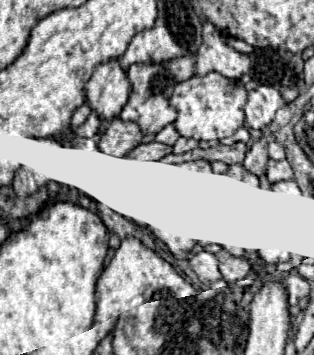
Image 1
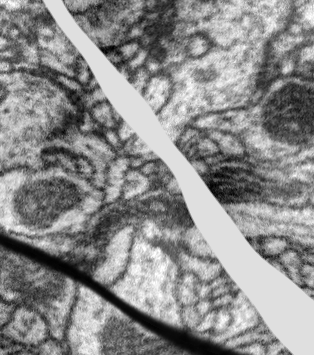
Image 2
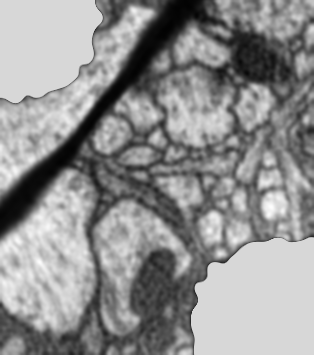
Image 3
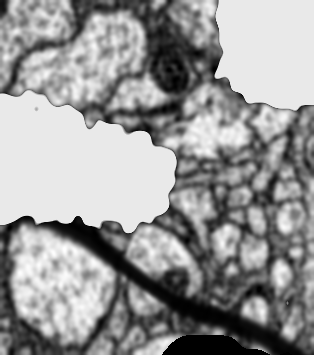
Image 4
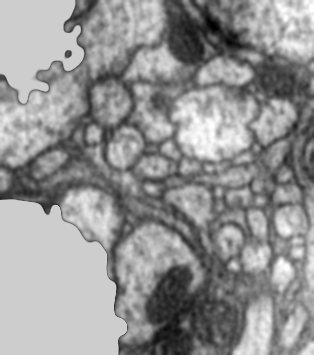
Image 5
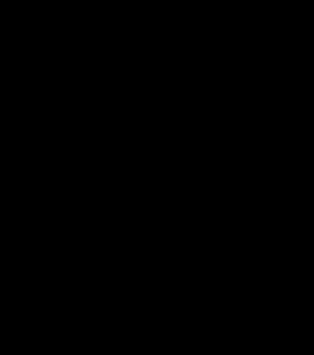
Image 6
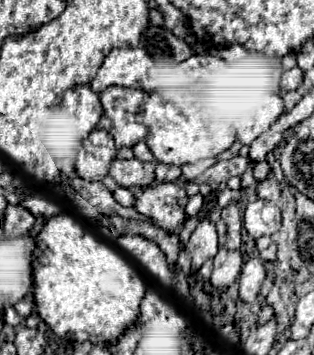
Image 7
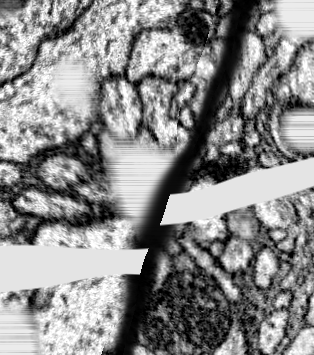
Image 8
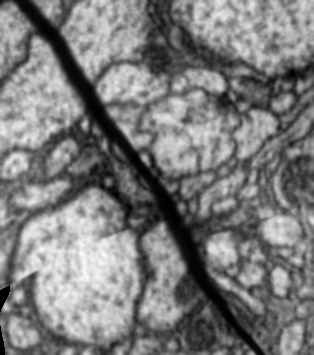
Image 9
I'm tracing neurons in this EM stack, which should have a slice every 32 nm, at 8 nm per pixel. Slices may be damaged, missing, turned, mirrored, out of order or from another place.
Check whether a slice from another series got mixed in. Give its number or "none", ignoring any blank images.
2

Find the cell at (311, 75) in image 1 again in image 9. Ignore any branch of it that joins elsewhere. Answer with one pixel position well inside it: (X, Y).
(283, 103)

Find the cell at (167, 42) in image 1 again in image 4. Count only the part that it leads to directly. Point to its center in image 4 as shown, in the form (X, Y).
(168, 79)

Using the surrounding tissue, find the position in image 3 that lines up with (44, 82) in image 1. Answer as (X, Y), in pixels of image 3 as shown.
(68, 98)

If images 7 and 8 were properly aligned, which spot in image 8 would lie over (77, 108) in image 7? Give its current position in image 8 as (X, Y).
(118, 100)

